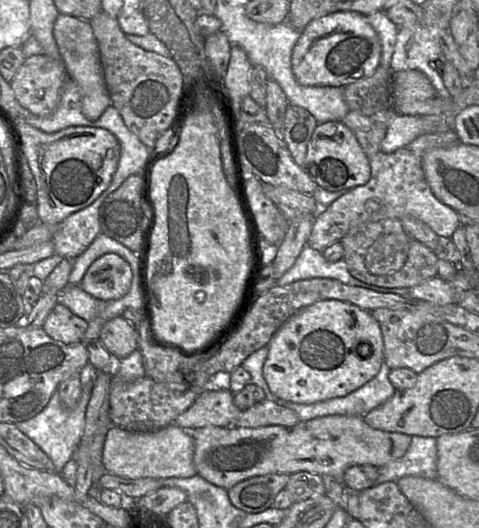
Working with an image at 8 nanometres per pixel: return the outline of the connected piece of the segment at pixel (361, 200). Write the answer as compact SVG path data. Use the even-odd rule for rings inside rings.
M452 128L445 132L422 134L392 153L380 151L370 157L371 174L368 182L348 190L324 212L317 213L307 245L322 251L334 242L340 242L350 229L358 225L385 219L401 219L404 216L421 220L439 237L450 238L461 226L458 212L433 194L424 175L422 158L433 148L445 148L457 142L458 136Z

